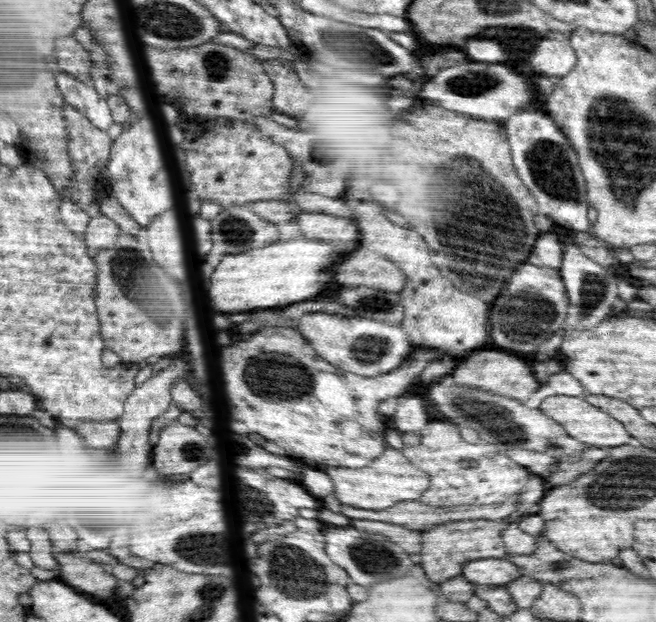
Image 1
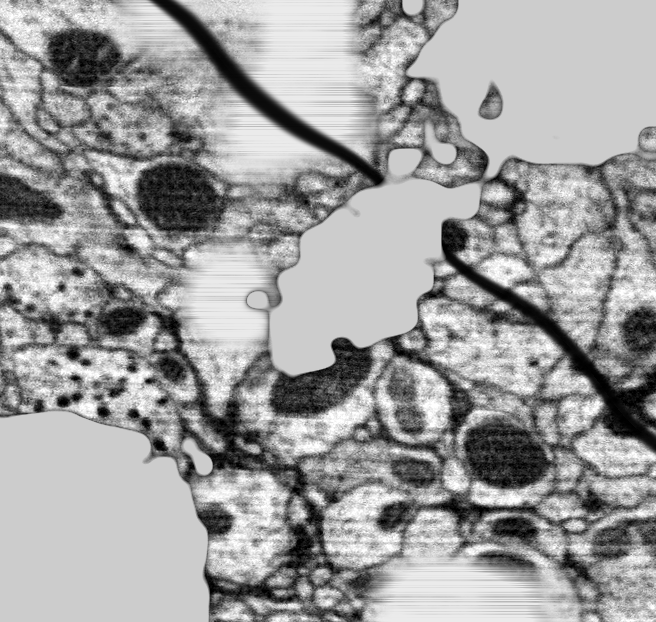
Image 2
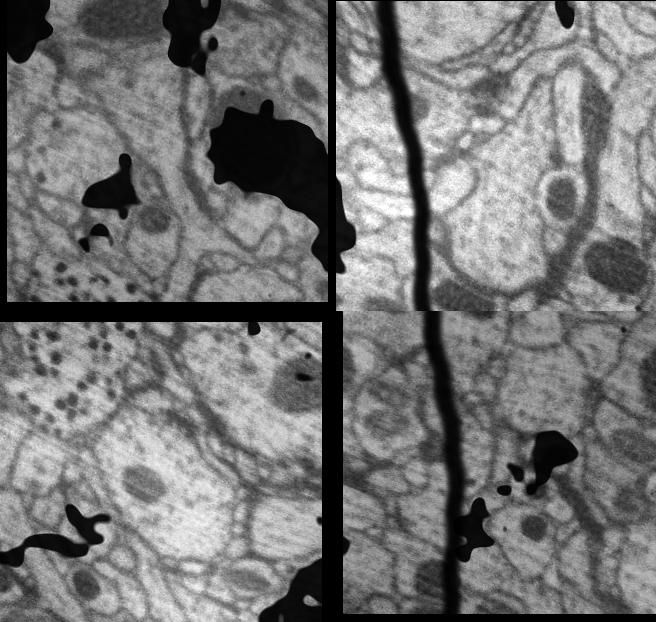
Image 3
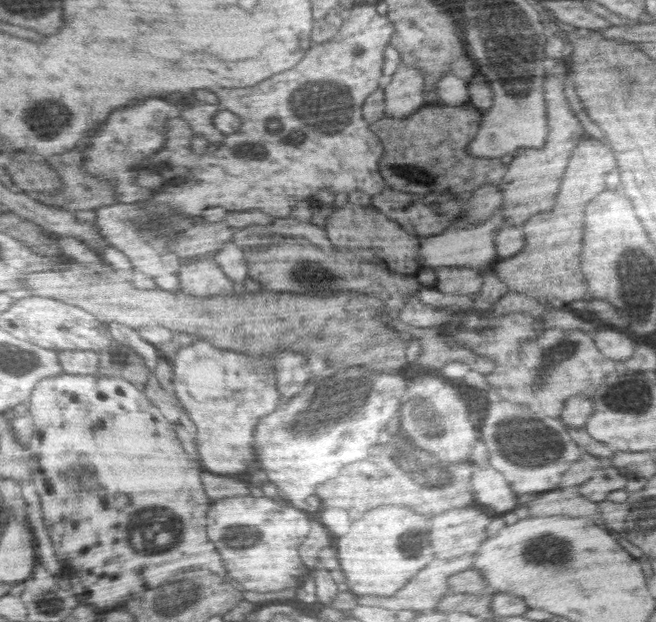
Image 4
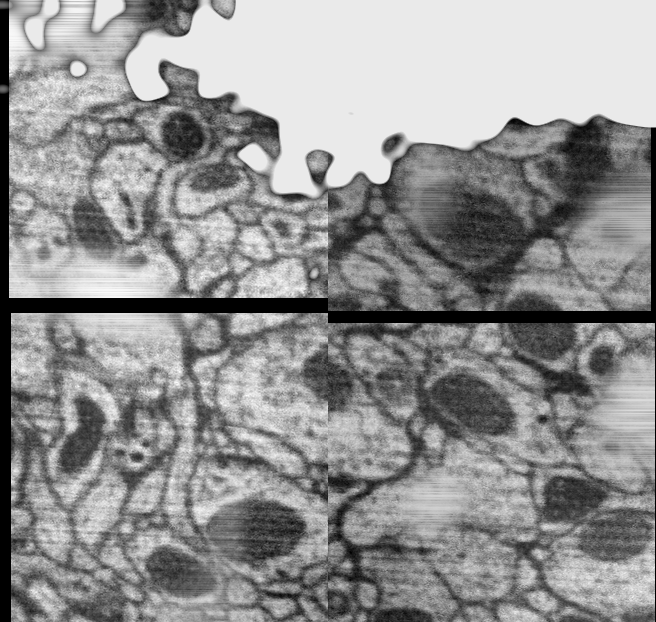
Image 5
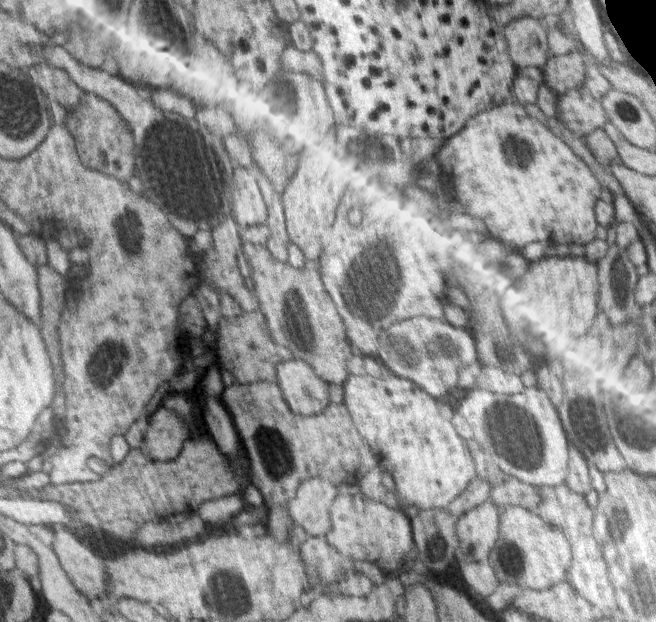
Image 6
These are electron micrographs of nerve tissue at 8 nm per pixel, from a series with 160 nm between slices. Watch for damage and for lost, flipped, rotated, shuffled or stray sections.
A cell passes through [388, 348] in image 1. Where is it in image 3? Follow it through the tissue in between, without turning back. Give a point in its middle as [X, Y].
[388, 424]

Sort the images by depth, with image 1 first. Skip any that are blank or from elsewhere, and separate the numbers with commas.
1, 5, 3, 6, 2, 4

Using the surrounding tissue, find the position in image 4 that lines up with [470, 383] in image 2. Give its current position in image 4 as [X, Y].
[481, 375]

